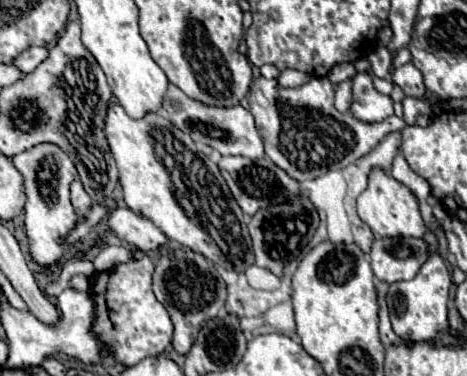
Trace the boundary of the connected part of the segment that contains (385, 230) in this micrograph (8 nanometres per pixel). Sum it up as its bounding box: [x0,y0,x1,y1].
[357,168,427,238]

